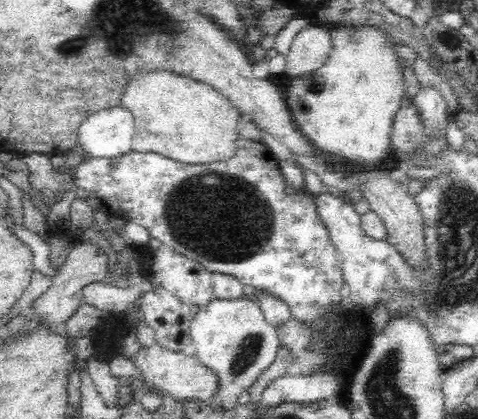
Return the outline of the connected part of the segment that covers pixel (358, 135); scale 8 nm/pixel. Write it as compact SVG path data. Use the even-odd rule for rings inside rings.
M370 23L366 26L336 27L331 32L331 46L326 62L310 74L293 79L284 96L294 123L324 155L342 160L342 163L362 164L364 167L380 166L388 158L392 152L394 118L402 108L406 94L400 68L401 58L397 56L398 45L397 38L389 34L388 30Z

